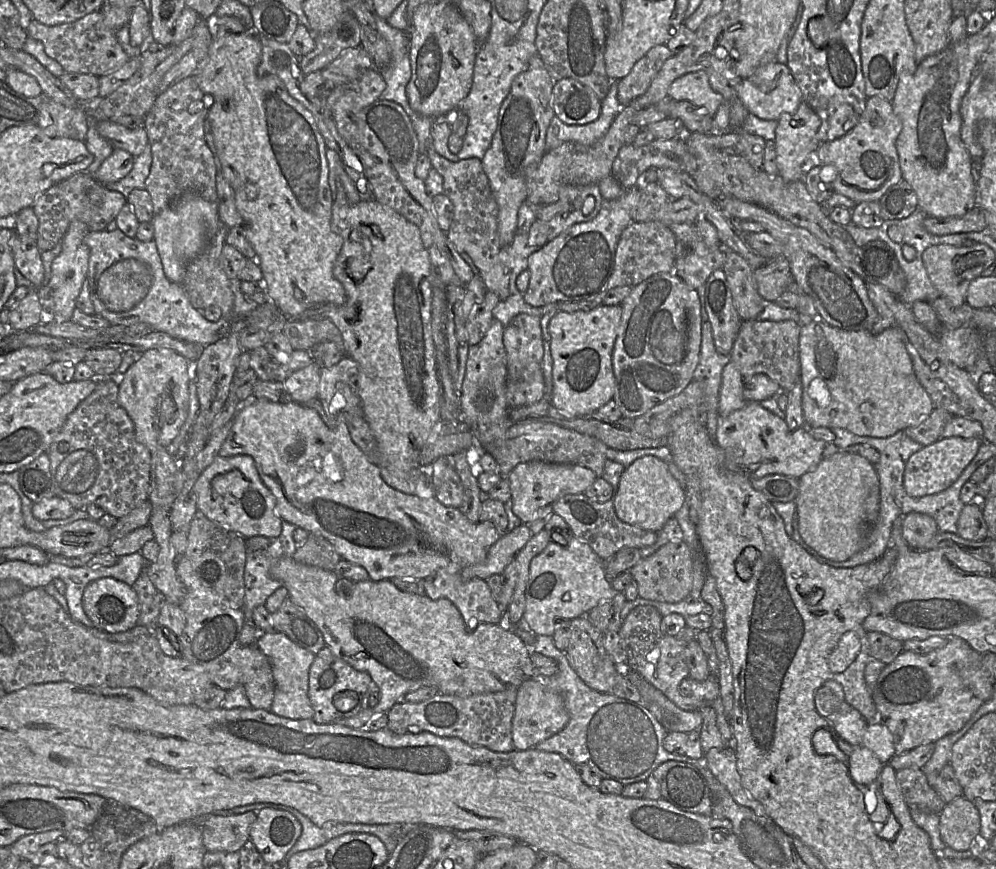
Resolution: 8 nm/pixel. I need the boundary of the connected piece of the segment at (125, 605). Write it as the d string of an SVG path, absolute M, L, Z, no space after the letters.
M114 578L89 583L82 604L94 626L107 633L126 632L138 624L138 596L131 586Z

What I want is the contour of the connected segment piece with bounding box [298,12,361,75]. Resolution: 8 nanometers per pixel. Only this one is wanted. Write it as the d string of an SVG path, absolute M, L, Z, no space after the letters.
M348 12L330 30L315 35L315 41L315 48L299 58L304 75L323 70L345 50L360 46L360 23L352 12Z

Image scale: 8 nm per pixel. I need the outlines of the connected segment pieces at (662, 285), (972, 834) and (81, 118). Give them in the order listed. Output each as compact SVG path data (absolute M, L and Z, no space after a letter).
M674 272L657 273L632 287L621 307L622 317L612 353L615 376L613 399L619 405L622 417L634 419L678 395L693 380L700 358L703 320L697 290L688 286Z
M964 796L957 797L947 803L939 814L940 835L946 846L965 851L980 842L980 813L973 801Z
M48 99L42 104L38 126L50 137L68 137L85 143L87 112L83 107L68 108Z

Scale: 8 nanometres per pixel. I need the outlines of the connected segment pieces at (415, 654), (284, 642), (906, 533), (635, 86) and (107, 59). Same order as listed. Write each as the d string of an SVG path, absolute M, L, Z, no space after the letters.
M286 556L278 559L270 569L271 576L282 582L288 590L291 600L299 606L307 616L314 621L323 634L326 645L329 646L333 653L359 671L367 672L375 684L379 686L381 691L381 699L377 706L370 709L361 710L356 716L343 718L335 723L353 729L367 729L370 719L377 713L388 713L388 711L400 700L404 700L404 696L412 691L422 687L436 687L440 693L450 696L468 697L476 694L494 693L504 691L510 688L518 688L526 679L524 674L524 665L530 661L531 649L523 641L523 639L515 632L515 630L503 622L497 624L482 623L474 630L468 630L464 619L457 607L446 598L433 600L427 595L417 595L400 590L390 580L380 581L352 581L339 577L334 571L325 570L317 566L311 566L297 562L292 556Z
M279 631L260 632L255 642L269 659L275 680L275 693L271 712L289 719L313 719L314 709L308 697L309 671L315 655L293 642Z
M914 512L904 517L902 536L913 549L923 549L937 533L936 521L927 514Z
M660 44L652 47L638 60L629 74L617 81L617 99L620 107L629 105L643 95L664 62L673 55L666 44Z
M100 9L74 22L54 26L45 25L33 18L27 34L40 41L45 53L56 60L67 73L93 74L100 77L120 68L130 59L119 44L116 32L105 26Z

